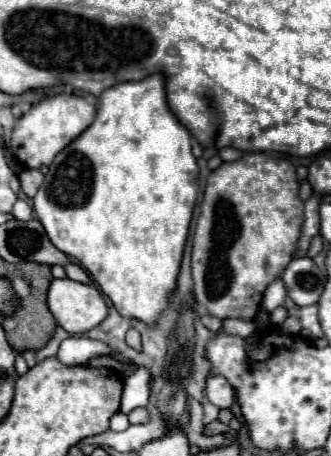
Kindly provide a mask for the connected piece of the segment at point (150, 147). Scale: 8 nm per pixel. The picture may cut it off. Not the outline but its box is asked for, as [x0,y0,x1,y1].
[34,73,198,323]

